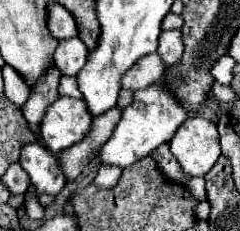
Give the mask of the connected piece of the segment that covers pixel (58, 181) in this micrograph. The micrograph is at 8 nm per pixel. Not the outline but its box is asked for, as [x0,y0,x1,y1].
[19,142,65,196]

